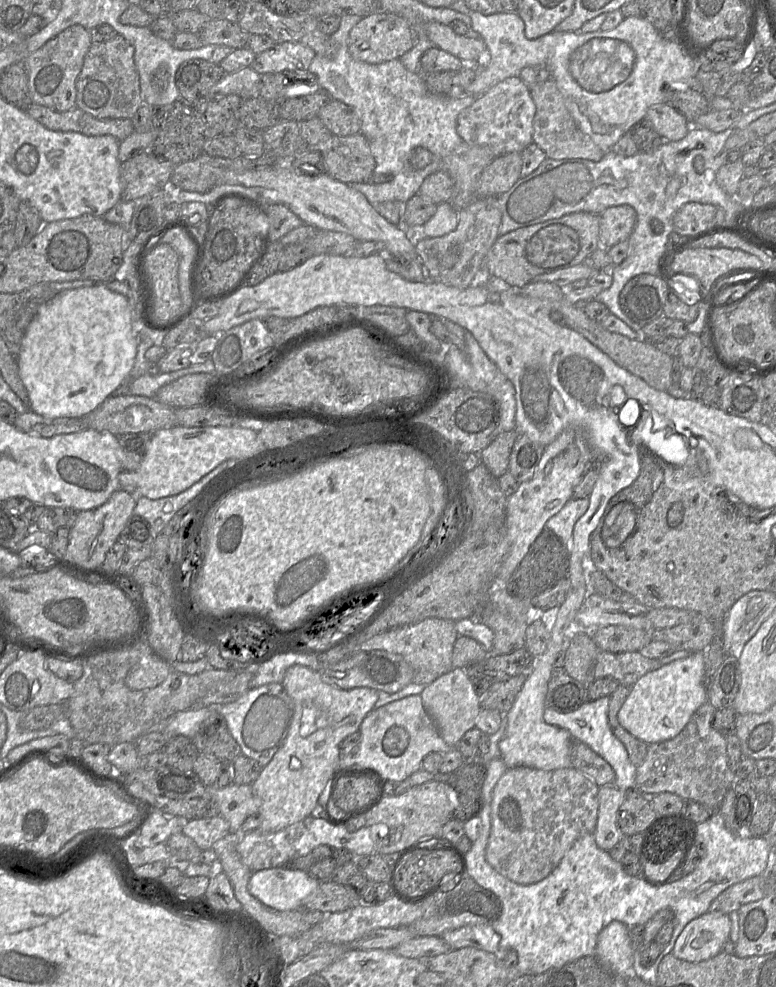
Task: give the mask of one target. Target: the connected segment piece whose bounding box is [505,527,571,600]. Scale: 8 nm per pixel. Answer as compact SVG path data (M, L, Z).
M544 527L505 584L506 592L513 598L532 600L535 596L553 588L562 578L568 578L566 576L570 555L570 549L563 544L562 540Z

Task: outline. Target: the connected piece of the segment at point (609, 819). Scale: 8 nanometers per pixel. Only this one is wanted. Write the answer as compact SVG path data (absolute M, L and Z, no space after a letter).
M614 785L599 787L594 837L597 846L604 851L610 851L623 837L618 828L618 810L623 802L624 793Z

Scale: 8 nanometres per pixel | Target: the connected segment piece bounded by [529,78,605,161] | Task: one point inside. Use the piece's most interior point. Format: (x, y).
(555, 131)

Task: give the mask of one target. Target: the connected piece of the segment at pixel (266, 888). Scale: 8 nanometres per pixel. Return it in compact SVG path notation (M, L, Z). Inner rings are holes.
M275 867L251 873L248 882L249 893L270 908L287 911L303 907L303 902L318 888L320 881L309 875L307 871Z

